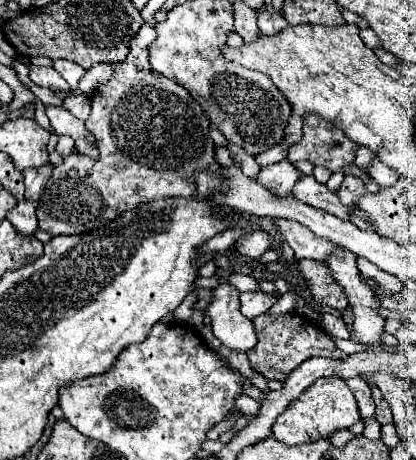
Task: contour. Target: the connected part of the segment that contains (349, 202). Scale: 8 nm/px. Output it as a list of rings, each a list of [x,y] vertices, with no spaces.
[[[345,176],[341,188],[339,188],[339,198],[341,198],[341,204],[345,206],[353,206],[353,202],[365,192],[365,186],[363,182],[357,178],[357,176]]]

